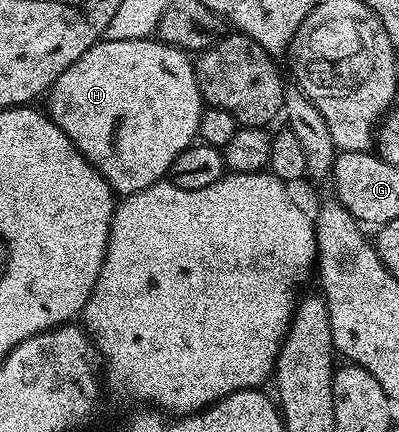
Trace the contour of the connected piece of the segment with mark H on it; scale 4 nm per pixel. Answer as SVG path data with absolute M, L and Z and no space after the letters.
M148 38L96 41L81 59L61 71L46 94L46 101L45 112L52 123L65 131L77 151L81 151L83 158L119 195L145 191L145 187L157 184L170 174L173 159L196 144L205 108L197 87L194 60L177 45Z

